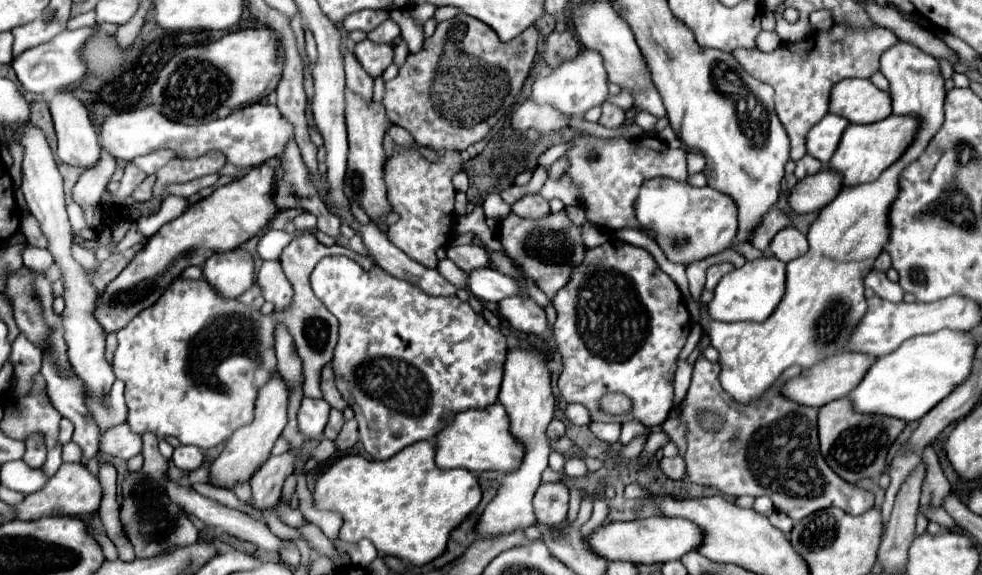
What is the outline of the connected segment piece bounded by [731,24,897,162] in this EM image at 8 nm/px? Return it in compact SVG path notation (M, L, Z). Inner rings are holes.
M833 24L833 28L823 30L823 32L813 32L809 38L801 42L781 42L773 52L759 52L759 50L745 50L739 48L731 52L735 60L743 66L743 70L761 80L767 82L775 90L775 112L787 130L787 136L791 140L791 160L799 160L807 154L805 148L805 138L807 132L829 112L829 96L831 88L845 80L845 78L871 78L879 70L879 56L891 48L891 44L897 42L897 36L879 24L873 24L869 28L857 28L857 26L847 26L847 24Z

